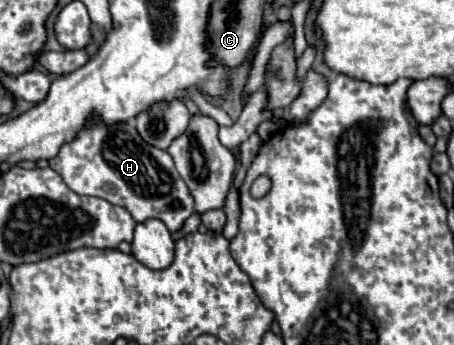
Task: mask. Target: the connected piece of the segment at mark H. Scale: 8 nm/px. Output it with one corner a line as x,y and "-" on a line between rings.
98,116
90,118
86,128
62,148
62,154
50,160
50,168
54,168
76,194
96,196
122,206
136,222
158,218
170,232
178,232
186,218
194,214
194,198
178,176
172,156
144,142
132,122
104,124

